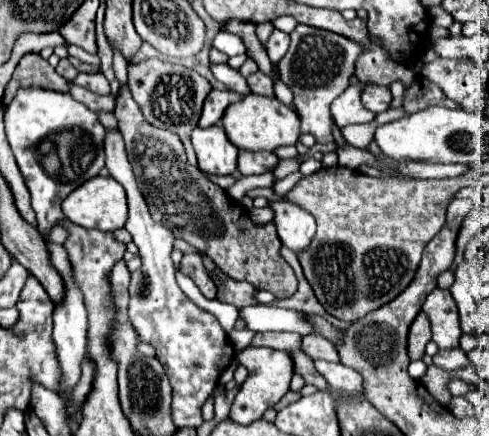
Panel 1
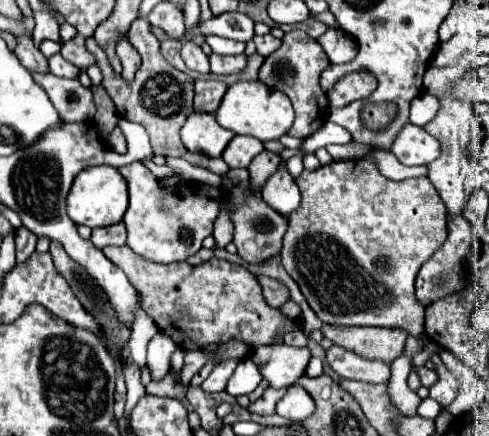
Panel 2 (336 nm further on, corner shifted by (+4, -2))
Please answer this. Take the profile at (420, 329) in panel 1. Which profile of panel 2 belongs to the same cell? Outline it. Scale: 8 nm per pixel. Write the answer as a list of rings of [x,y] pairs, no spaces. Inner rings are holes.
[[[420,366],[420,368],[414,368],[414,372],[420,376],[420,382],[422,382],[422,386],[432,386],[436,380],[438,380],[438,376],[436,376],[436,372],[434,370],[428,370],[426,366]]]

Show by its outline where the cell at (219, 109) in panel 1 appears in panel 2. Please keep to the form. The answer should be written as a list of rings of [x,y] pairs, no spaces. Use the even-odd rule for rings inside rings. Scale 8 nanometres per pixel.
[[[198,80],[196,82],[196,96],[194,96],[194,112],[208,112],[214,114],[218,104],[222,102],[228,86],[220,80]]]

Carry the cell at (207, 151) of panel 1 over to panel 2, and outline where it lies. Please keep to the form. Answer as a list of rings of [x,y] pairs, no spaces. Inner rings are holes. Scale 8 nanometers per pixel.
[[[192,112],[182,126],[182,144],[190,152],[200,152],[208,158],[220,158],[234,134],[222,128],[214,114],[196,114]]]

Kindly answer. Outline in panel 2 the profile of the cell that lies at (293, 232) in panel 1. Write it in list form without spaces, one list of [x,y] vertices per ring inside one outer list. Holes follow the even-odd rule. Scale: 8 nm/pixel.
[[[282,166],[278,168],[276,174],[268,178],[266,186],[262,188],[262,200],[284,218],[290,218],[290,214],[298,210],[302,202],[296,182],[290,178],[286,168]]]

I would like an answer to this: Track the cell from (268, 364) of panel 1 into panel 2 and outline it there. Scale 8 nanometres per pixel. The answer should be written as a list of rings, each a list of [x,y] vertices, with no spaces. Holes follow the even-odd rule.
[[[266,344],[250,352],[250,360],[272,388],[296,384],[310,360],[308,348],[294,348],[288,344]]]

